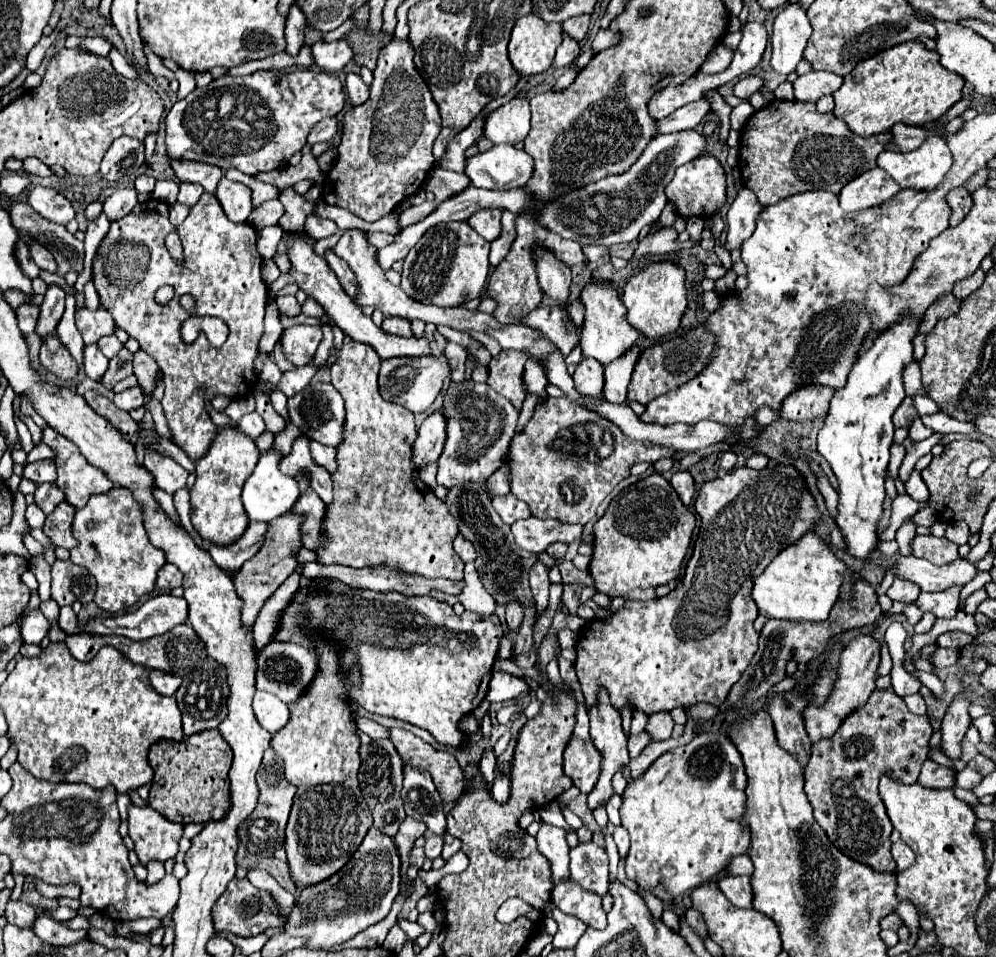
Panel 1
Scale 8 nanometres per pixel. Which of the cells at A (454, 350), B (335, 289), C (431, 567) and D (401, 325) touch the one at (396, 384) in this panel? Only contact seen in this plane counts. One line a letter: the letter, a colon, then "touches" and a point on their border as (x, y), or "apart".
A: touches (448, 364)
B: touches (407, 356)
C: touches (384, 397)
D: apart

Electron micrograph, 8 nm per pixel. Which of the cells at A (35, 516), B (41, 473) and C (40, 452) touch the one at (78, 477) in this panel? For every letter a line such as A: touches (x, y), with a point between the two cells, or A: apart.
A: apart
B: touches (55, 471)
C: touches (50, 448)

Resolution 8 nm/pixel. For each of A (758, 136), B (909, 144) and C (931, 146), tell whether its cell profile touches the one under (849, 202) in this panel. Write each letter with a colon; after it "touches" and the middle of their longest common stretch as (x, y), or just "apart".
A: touches (856, 176)
B: apart
C: touches (889, 175)

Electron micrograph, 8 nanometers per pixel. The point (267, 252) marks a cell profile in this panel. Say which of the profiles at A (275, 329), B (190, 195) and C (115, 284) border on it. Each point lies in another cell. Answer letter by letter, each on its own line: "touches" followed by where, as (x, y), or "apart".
A: apart
B: apart
C: touches (256, 246)

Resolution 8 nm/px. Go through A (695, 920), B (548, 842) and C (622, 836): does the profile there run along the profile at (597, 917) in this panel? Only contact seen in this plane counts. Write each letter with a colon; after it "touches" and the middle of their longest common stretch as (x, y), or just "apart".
A: apart
B: touches (561, 880)
C: apart

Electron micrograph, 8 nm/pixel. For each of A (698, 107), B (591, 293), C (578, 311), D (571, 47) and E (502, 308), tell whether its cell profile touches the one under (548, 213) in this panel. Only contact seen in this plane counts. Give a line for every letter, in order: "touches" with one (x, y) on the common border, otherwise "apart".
A: touches (674, 131)
B: apart
C: apart
D: apart
E: touches (554, 232)

